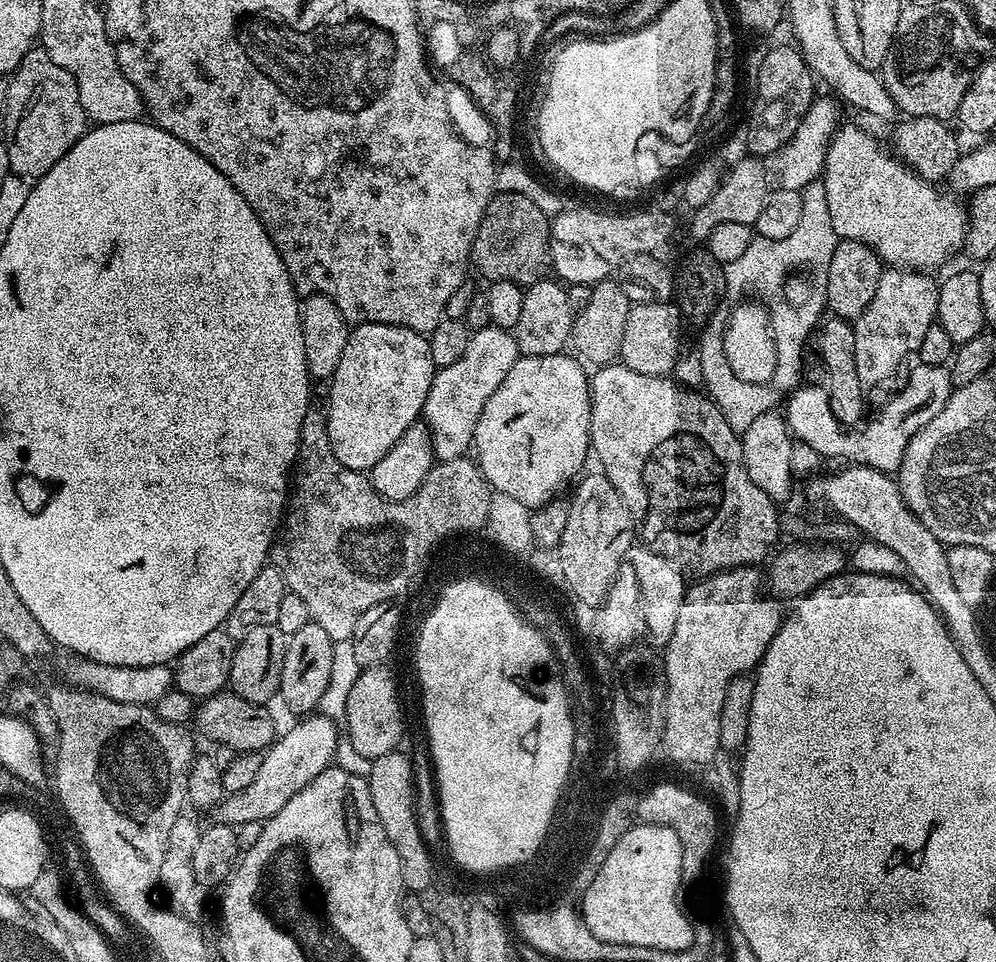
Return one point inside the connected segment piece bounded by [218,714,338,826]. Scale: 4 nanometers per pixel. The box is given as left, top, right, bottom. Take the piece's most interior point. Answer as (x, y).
(309, 748)

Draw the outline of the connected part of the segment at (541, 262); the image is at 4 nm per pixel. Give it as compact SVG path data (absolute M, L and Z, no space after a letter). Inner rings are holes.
M495 193L487 204L472 243L471 265L487 281L512 281L528 287L545 277L551 261L551 224L536 203L516 193Z

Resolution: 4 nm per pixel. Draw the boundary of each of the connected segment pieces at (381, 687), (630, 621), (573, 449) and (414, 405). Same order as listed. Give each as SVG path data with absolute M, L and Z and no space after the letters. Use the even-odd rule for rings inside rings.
M387 663L375 664L373 668L362 668L358 674L358 680L350 691L350 698L346 701L346 712L342 719L348 727L346 740L350 746L354 746L358 754L370 761L382 758L382 754L390 754L401 747L400 739L404 736L404 708L400 705L400 692L396 689L396 676L388 669Z
M643 546L632 547L618 566L612 587L596 613L599 643L615 650L639 644L656 650L663 649L676 629L678 610L684 601L685 591L686 576L677 564Z
M521 355L506 378L502 379L502 384L482 407L481 417L477 422L474 459L480 466L480 472L497 493L516 498L529 510L542 508L557 499L562 493L560 491L568 483L571 485L585 471L584 463L587 462L588 456L590 460L590 376L587 371L584 373L585 365L575 355L566 355Z
M357 324L351 329L346 350L342 350L342 359L338 361L338 370L334 370L330 381L332 389L328 392L326 407L326 427L328 446L334 458L342 466L355 472L367 473L380 459L406 434L411 424L421 419L426 396L430 393L432 379L437 367L430 358L430 346L427 335L393 324Z

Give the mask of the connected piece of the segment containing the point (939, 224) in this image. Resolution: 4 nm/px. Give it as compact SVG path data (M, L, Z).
M841 123L837 127L836 132L832 135L832 141L828 147L828 153L824 159L824 170L822 173L822 183L826 190L826 206L830 206L830 222L834 222L834 234L840 240L853 240L854 242L862 242L866 246L870 246L880 256L881 261L885 265L895 266L898 268L910 268L913 272L926 272L931 273L932 268L940 268L952 255L957 251L958 253L964 247L964 234L970 223L970 212L964 204L959 195L951 190L943 190L939 192L939 187L928 180L924 180L915 172L914 169L910 168L900 159L896 154L890 151L880 140L875 140L870 133L864 128L859 128L856 124Z

